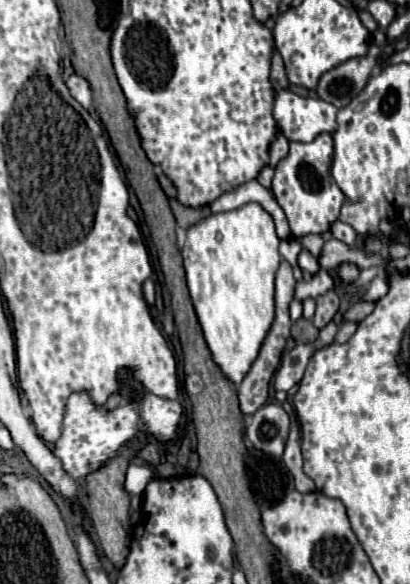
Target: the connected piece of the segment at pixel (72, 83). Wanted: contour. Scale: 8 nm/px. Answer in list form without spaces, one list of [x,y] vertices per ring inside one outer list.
[[[70,75],[66,79],[66,87],[70,89],[70,95],[84,107],[84,109],[90,109],[92,107],[92,91],[90,91],[90,85],[86,79],[78,77],[78,75]]]

